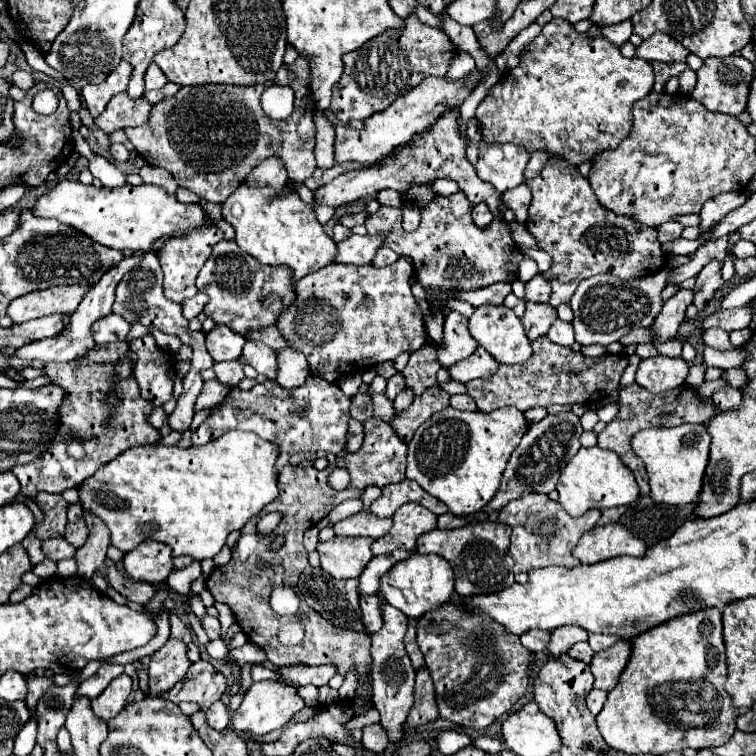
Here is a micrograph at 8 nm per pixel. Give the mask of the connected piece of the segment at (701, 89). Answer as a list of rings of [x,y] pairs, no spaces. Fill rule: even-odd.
[[[740,55],[708,57],[704,59],[704,65],[696,71],[696,87],[690,95],[700,103],[704,103],[704,107],[708,107],[710,111],[740,115],[746,109],[752,77],[754,77],[754,65]]]

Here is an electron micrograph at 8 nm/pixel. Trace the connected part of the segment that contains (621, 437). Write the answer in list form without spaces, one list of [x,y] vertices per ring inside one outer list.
[[[632,383],[620,391],[618,415],[598,435],[598,447],[614,451],[622,459],[622,463],[634,473],[636,483],[640,487],[640,495],[648,495],[648,477],[644,471],[644,463],[640,457],[636,457],[636,453],[632,453],[632,447],[630,447],[632,435],[642,429],[648,429],[648,427],[678,427],[682,423],[706,423],[706,421],[710,421],[712,415],[714,415],[714,403],[712,401],[696,403],[694,389],[688,385],[684,385],[676,391],[666,391],[664,395],[652,395],[652,393],[644,391],[644,387],[640,387],[638,383]]]

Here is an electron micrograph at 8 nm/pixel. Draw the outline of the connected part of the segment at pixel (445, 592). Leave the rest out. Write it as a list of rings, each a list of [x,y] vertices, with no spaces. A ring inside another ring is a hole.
[[[414,553],[412,557],[396,563],[382,579],[380,579],[380,595],[384,601],[400,609],[410,619],[420,619],[426,611],[440,607],[446,603],[454,593],[454,571],[446,559],[436,555],[420,555]]]

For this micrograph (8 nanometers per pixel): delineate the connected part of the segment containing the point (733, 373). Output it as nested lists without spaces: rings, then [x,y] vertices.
[[[730,368],[723,372],[721,375],[729,384],[735,389],[740,390],[740,387],[746,383],[746,375],[742,368]]]

